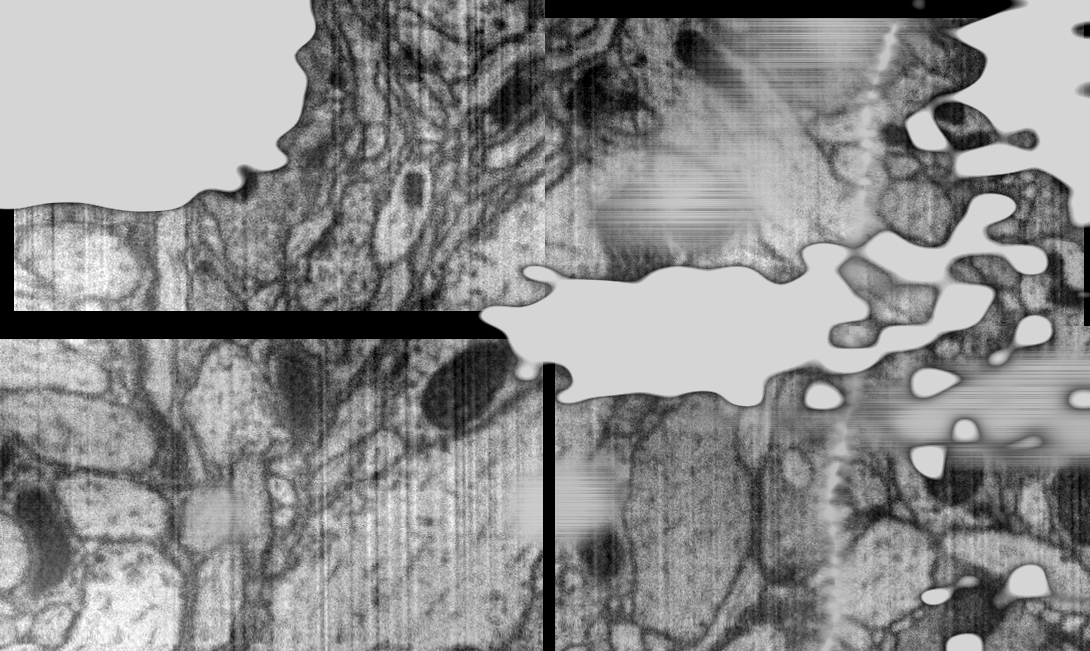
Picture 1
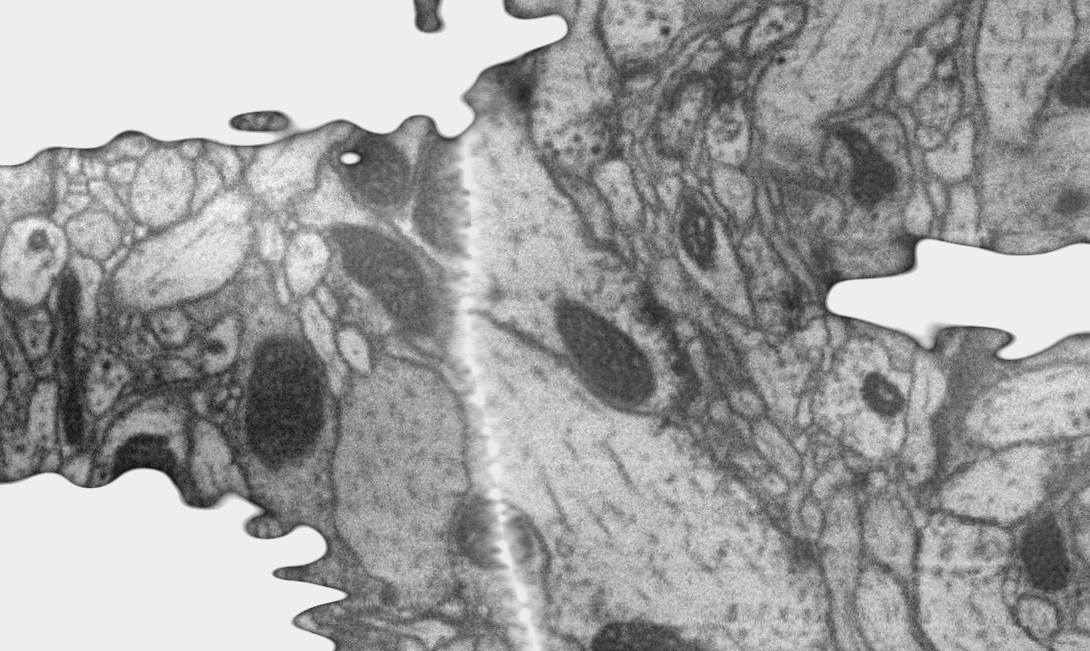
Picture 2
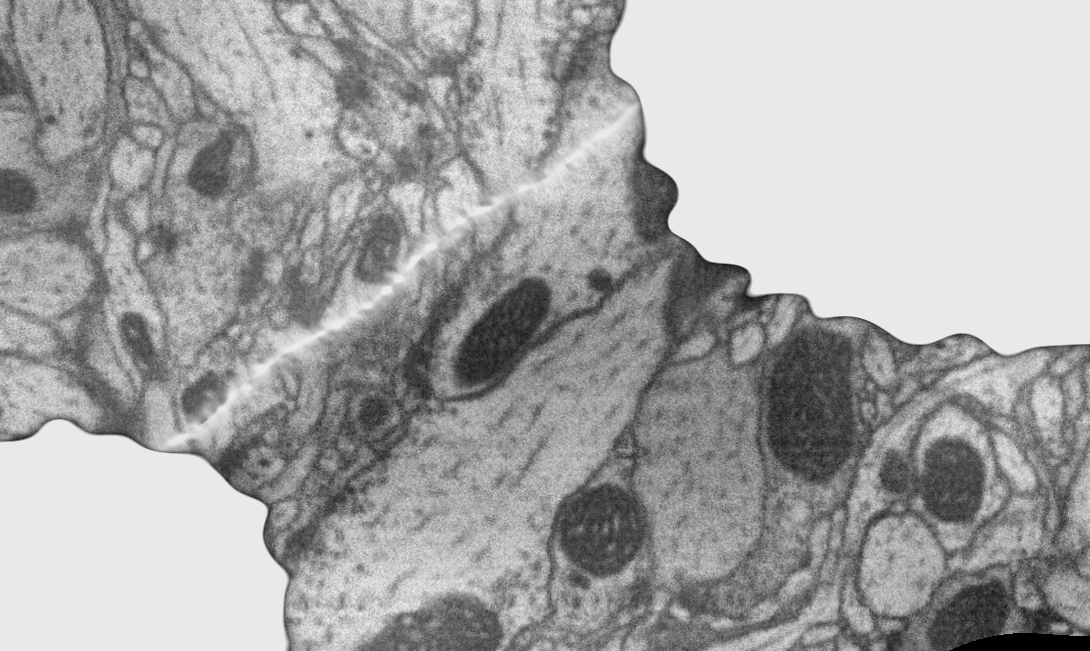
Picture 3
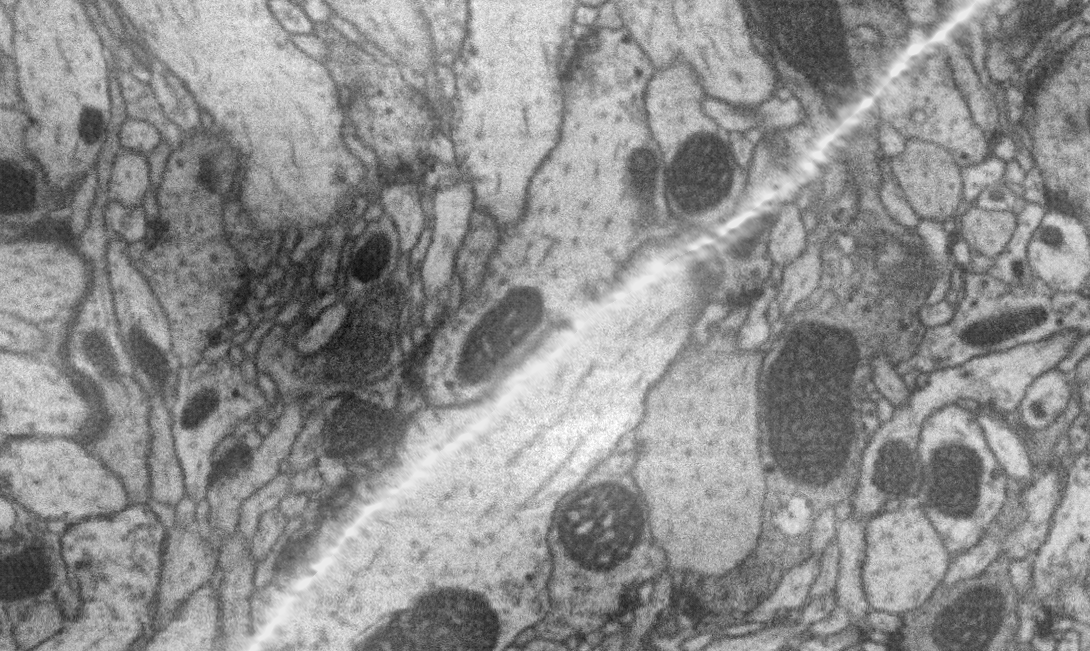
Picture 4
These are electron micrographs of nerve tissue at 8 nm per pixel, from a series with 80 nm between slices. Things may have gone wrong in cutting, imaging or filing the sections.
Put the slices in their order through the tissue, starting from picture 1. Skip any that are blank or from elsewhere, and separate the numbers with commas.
1, 2, 3, 4

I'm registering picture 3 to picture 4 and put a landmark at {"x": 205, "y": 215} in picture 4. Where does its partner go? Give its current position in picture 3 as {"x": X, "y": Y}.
{"x": 205, "y": 214}

